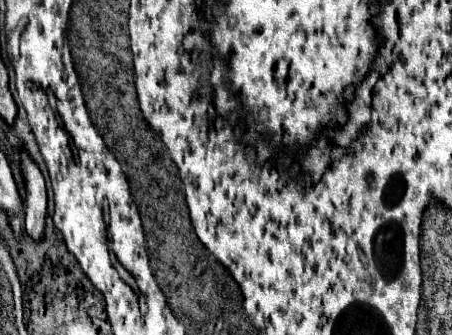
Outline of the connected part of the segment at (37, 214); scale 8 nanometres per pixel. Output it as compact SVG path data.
M22 153L22 171L26 177L26 233L34 241L44 239L46 229L46 209L48 209L48 195L46 185L40 169L30 161L26 153Z

